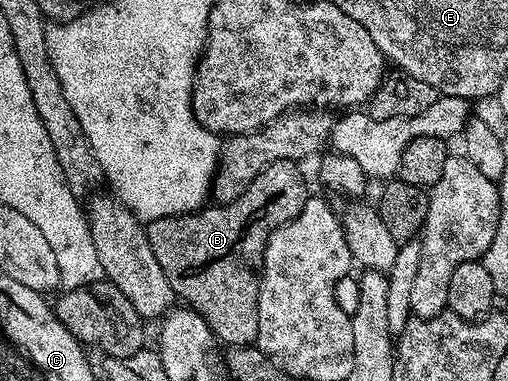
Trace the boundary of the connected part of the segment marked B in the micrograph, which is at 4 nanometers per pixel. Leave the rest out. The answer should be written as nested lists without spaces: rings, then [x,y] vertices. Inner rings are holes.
[[[279,161],[266,171],[262,171],[238,195],[234,201],[212,203],[201,207],[194,213],[182,213],[179,217],[163,217],[147,222],[146,228],[150,239],[150,251],[162,267],[162,275],[170,279],[170,287],[187,308],[194,310],[202,319],[206,319],[208,328],[217,342],[225,346],[253,344],[258,335],[258,295],[260,294],[260,275],[264,267],[264,252],[270,235],[287,221],[292,221],[300,214],[310,189],[304,182],[304,173],[295,161]]]

